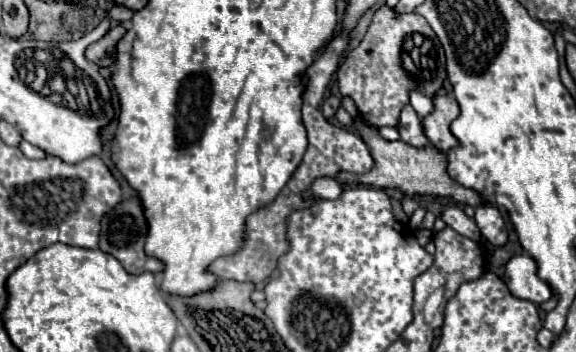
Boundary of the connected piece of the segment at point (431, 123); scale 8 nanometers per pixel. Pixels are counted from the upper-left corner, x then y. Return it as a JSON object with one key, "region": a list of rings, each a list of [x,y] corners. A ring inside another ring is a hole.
{"region":[[[437,94],[433,102],[435,102],[435,110],[427,118],[423,118],[425,134],[431,140],[431,144],[435,144],[443,152],[449,152],[453,150],[453,146],[457,146],[457,138],[453,138],[449,126],[457,118],[459,106],[455,98],[445,94]]]}

